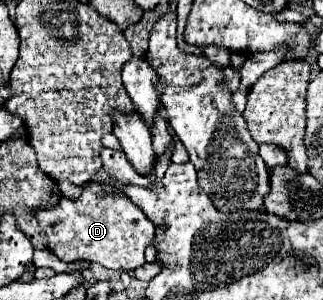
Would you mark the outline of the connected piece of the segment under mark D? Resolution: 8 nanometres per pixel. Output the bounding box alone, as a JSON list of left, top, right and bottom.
[35,185,155,271]

